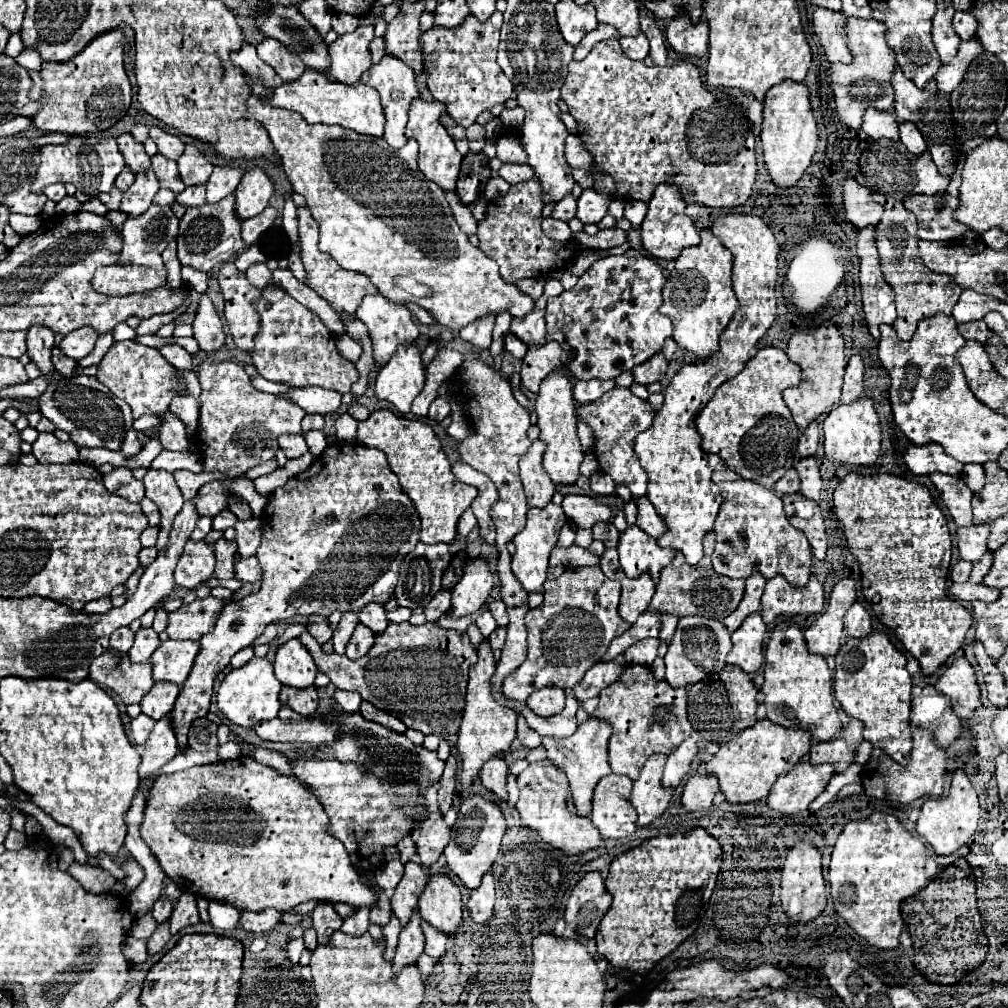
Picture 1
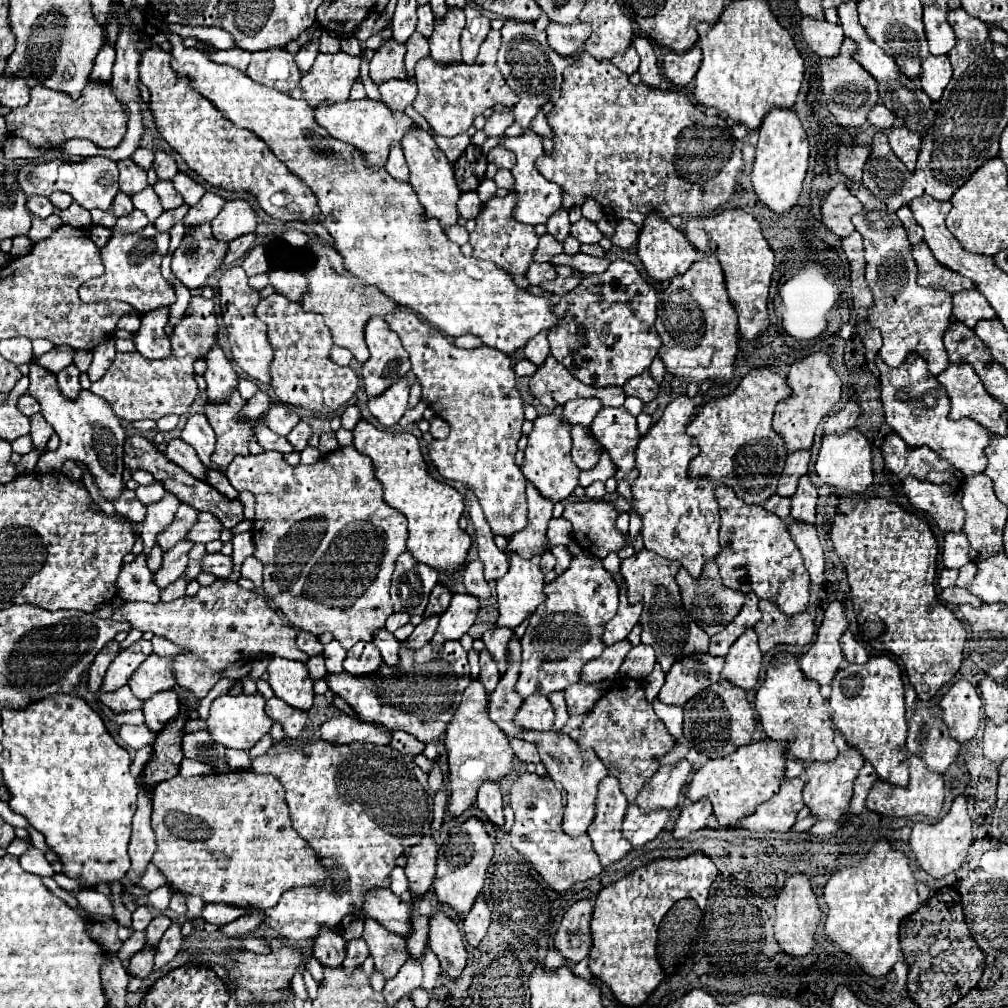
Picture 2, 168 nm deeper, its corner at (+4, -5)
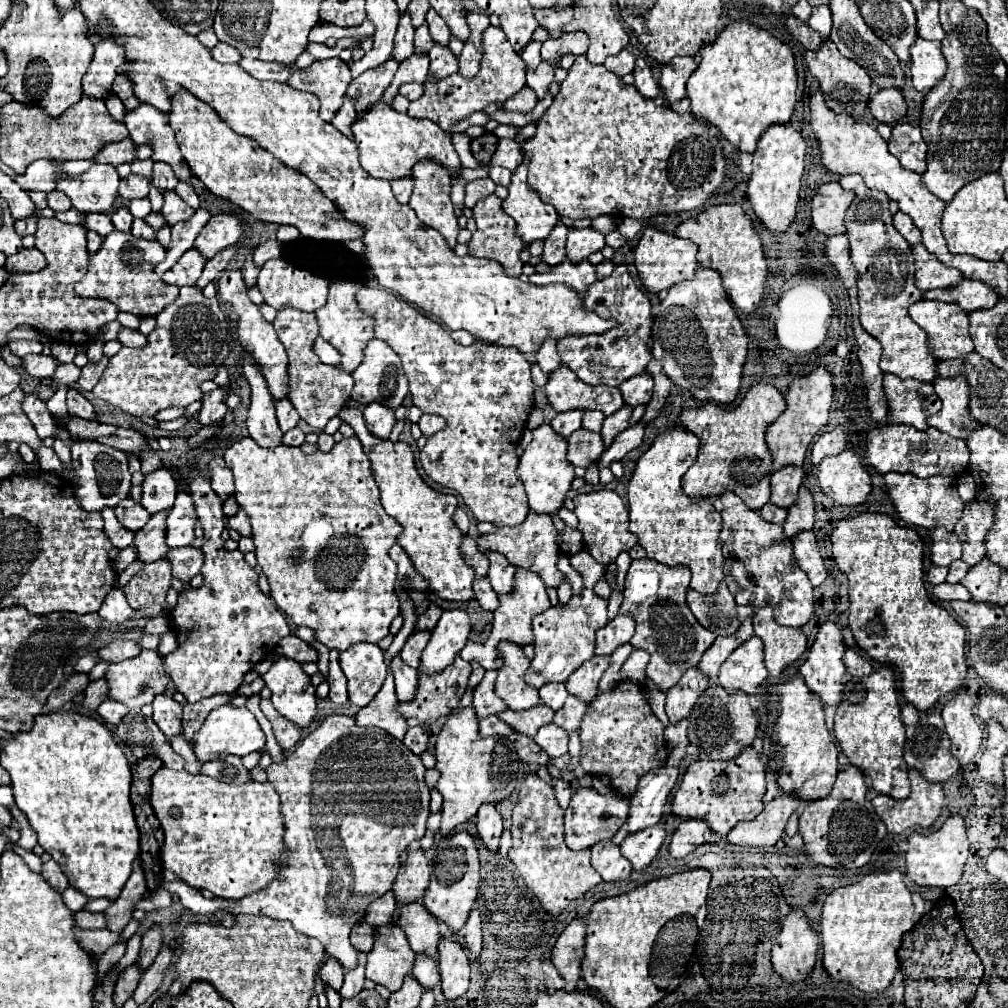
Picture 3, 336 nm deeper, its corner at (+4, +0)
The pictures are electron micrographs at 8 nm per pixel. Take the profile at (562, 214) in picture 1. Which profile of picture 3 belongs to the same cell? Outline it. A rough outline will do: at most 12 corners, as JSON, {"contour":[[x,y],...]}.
{"contour":[[558,219],[544,241],[544,263],[558,265],[566,257],[568,227]]}

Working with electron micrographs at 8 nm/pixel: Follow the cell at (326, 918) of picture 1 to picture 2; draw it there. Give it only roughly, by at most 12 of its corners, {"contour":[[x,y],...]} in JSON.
{"contour":[[330,928],[314,940],[322,966],[338,968],[346,958],[346,940]]}

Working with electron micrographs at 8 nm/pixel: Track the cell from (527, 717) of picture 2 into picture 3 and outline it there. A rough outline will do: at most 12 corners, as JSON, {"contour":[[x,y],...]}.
{"contour":[[546,703],[534,709],[498,715],[518,733],[534,737],[540,727],[552,723],[554,711]]}

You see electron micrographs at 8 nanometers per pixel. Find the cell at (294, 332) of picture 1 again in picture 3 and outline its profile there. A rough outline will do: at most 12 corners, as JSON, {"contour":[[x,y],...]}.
{"contour":[[282,307],[288,399],[310,427],[350,401],[352,373],[314,353],[314,313]]}

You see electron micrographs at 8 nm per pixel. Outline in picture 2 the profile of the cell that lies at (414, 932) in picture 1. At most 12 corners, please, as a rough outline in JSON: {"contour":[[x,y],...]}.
{"contour":[[408,960],[398,976],[386,980],[382,994],[388,1004],[410,996],[422,984],[422,966]]}

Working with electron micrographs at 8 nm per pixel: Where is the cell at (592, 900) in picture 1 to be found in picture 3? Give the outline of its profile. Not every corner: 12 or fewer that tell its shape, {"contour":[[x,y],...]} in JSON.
{"contour":[[574,917],[552,949],[566,981],[580,977],[586,921]]}

